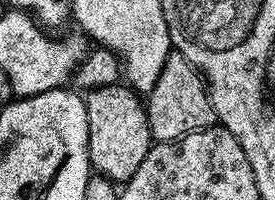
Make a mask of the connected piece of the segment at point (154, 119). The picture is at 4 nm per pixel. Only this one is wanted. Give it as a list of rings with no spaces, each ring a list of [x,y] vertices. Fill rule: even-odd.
[[[175,52],[168,55],[154,88],[146,96],[150,132],[156,142],[173,142],[190,132],[205,130],[216,122],[216,113],[210,104],[208,87],[200,71],[188,63],[186,56]]]

